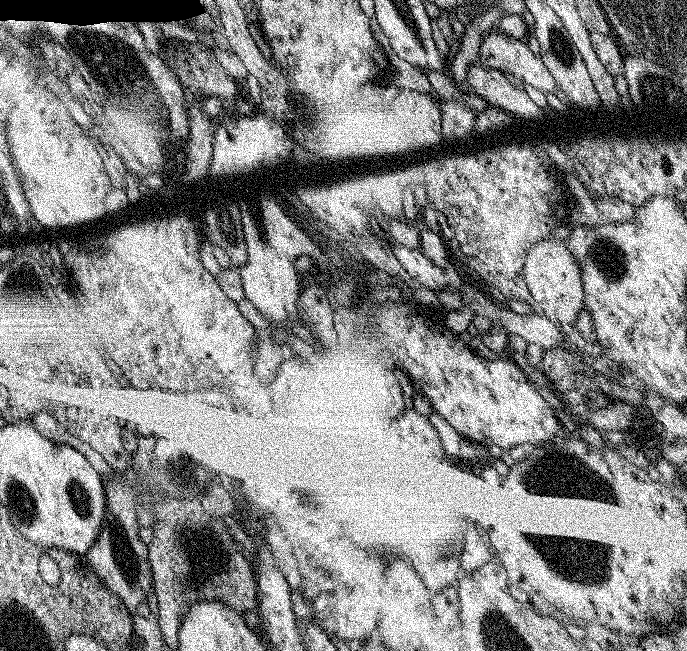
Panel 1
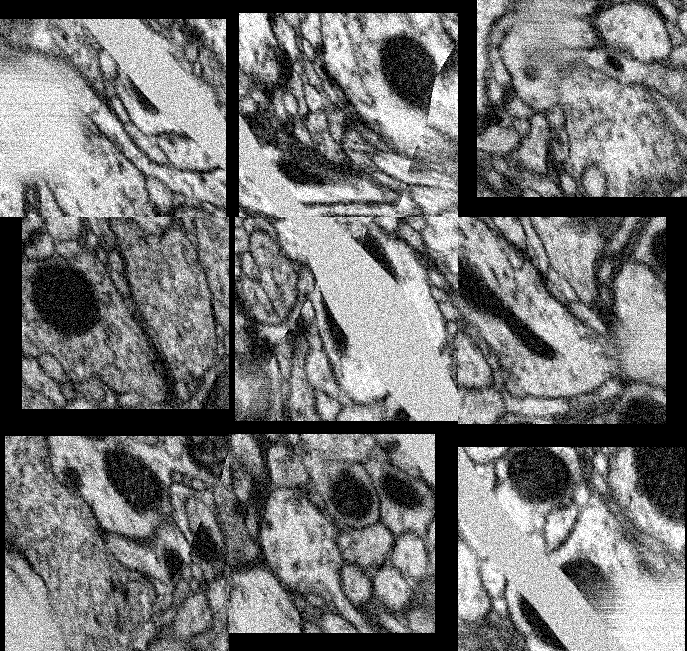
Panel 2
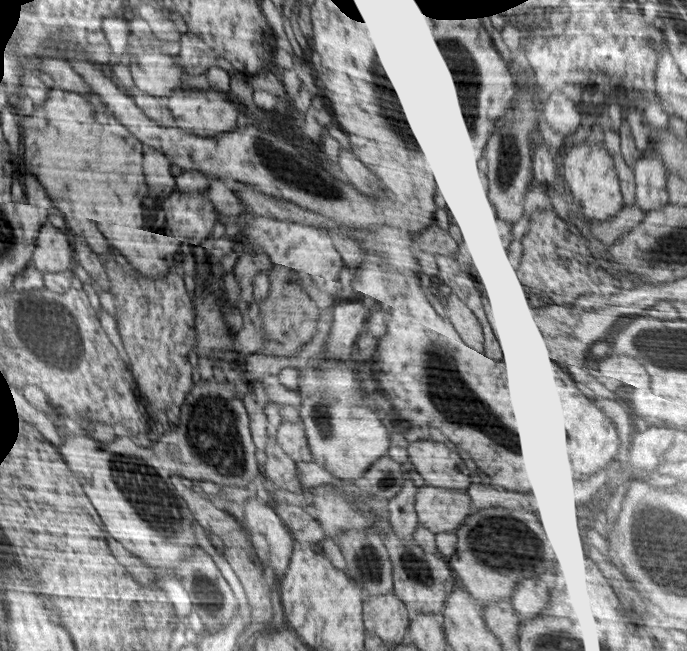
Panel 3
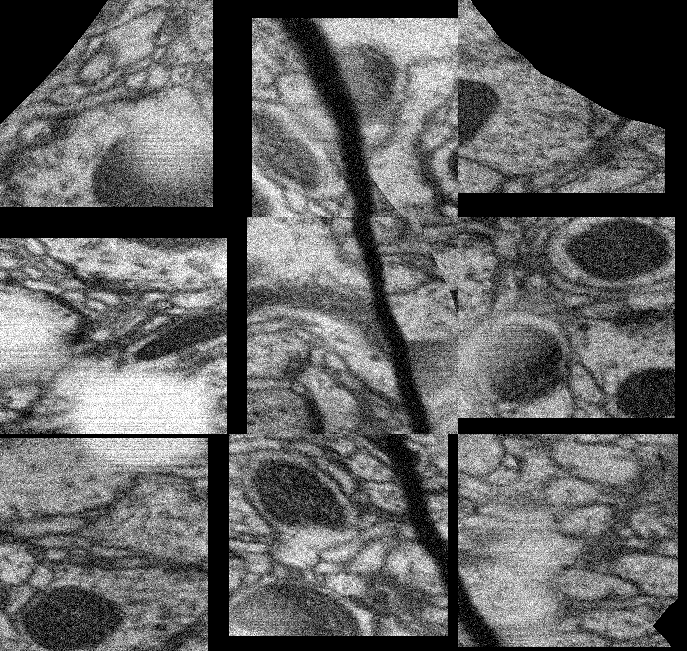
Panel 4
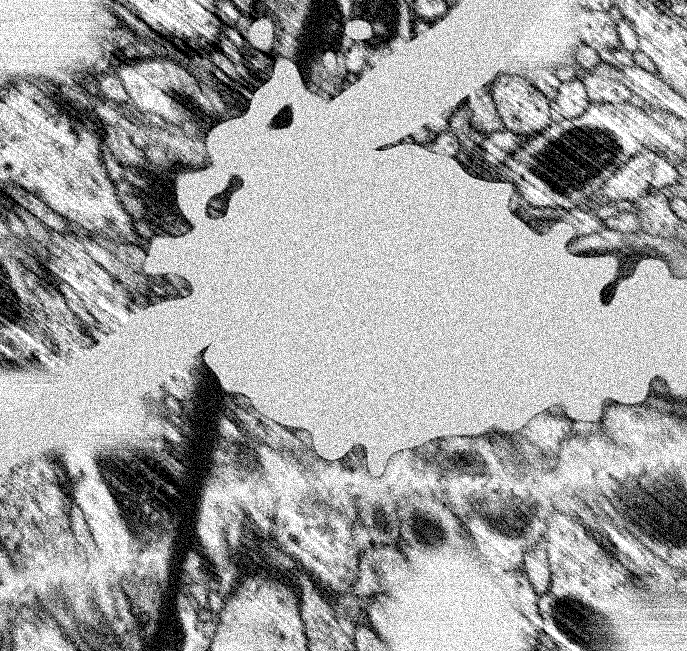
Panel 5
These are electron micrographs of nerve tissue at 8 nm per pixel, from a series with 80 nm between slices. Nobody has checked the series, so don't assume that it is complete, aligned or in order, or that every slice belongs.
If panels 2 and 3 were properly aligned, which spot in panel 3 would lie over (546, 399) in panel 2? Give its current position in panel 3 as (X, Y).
(520, 495)

